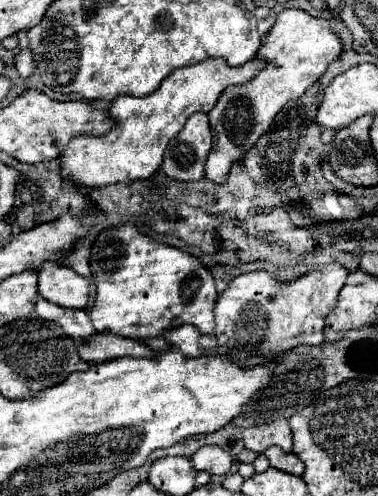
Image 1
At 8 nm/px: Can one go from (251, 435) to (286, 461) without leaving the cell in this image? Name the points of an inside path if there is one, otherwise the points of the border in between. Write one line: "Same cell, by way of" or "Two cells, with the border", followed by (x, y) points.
Two cells, with the border (264, 453), (265, 449), (271, 448), (272, 446), (280, 447), (282, 448), (282, 450), (284, 450), (284, 452), (292, 451)

